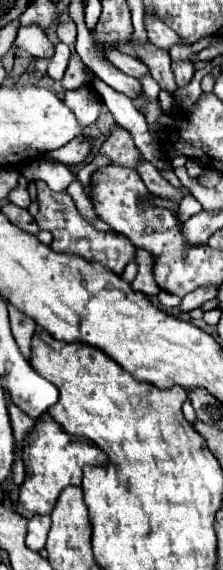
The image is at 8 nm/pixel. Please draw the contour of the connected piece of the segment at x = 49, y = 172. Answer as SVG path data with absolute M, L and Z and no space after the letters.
M42 157L36 161L36 167L26 167L24 171L24 177L30 181L30 179L42 179L50 185L52 191L64 191L72 181L74 181L74 175L70 173L70 169L62 163L56 163L48 157Z

